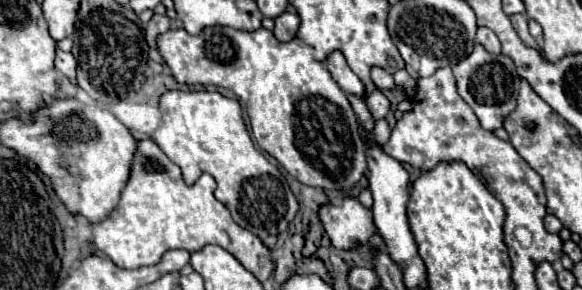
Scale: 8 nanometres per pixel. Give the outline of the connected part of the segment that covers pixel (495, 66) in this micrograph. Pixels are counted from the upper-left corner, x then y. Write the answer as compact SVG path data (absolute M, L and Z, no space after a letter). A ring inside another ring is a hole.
M479 42L475 44L473 52L453 66L453 74L457 80L459 96L471 106L477 114L481 126L485 130L497 130L503 126L503 120L517 108L519 96L519 82L521 76L517 74L515 62L505 54L491 54Z

